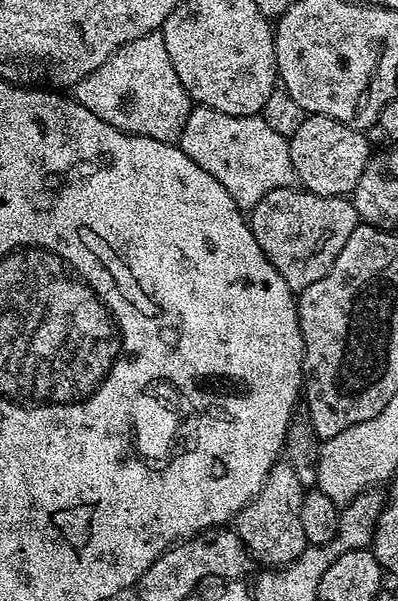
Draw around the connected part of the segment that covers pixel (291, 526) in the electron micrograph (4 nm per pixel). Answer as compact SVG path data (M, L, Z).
M279 462L268 470L264 484L258 493L238 511L236 531L242 545L255 561L271 569L290 564L308 547L304 536L303 523L300 522L300 510L304 489L300 478L296 478L296 470L285 462Z

